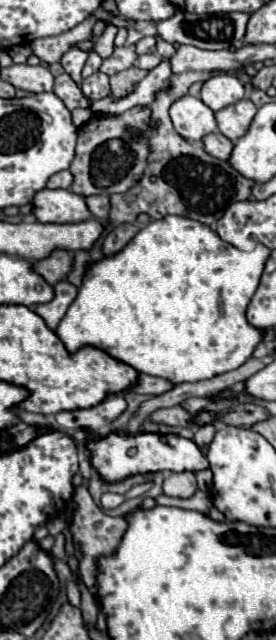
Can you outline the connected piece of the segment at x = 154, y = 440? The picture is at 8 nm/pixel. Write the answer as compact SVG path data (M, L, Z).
M83 429L85 447L89 451L89 461L95 473L99 473L101 481L105 483L117 483L133 475L145 475L145 473L159 473L159 471L171 471L171 473L183 473L183 471L203 471L209 469L209 461L203 457L201 449L185 437L179 435L159 435L159 433L107 433L97 435L89 429Z

